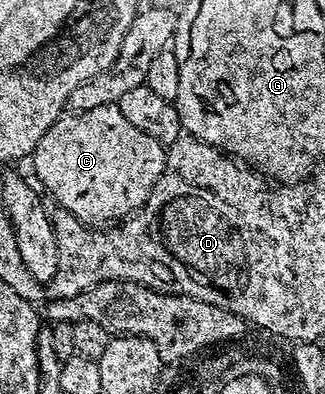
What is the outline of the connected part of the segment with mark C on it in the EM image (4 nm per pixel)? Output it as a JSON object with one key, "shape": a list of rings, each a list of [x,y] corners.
{"shape":[[[110,104],[109,106],[97,106],[97,110],[64,115],[41,138],[41,142],[35,147],[33,161],[35,160],[35,172],[39,175],[40,182],[47,187],[48,193],[46,192],[46,195],[48,197],[51,195],[58,207],[69,210],[69,214],[73,214],[78,220],[82,220],[88,226],[103,226],[108,222],[122,221],[130,216],[132,212],[138,212],[143,207],[144,202],[149,198],[149,194],[157,182],[157,178],[163,172],[164,155],[164,145],[158,144],[153,138],[149,138],[149,134],[141,134],[141,130],[137,130],[137,126],[131,125],[130,122],[125,122],[125,114],[121,114],[121,110],[116,105]]]}

